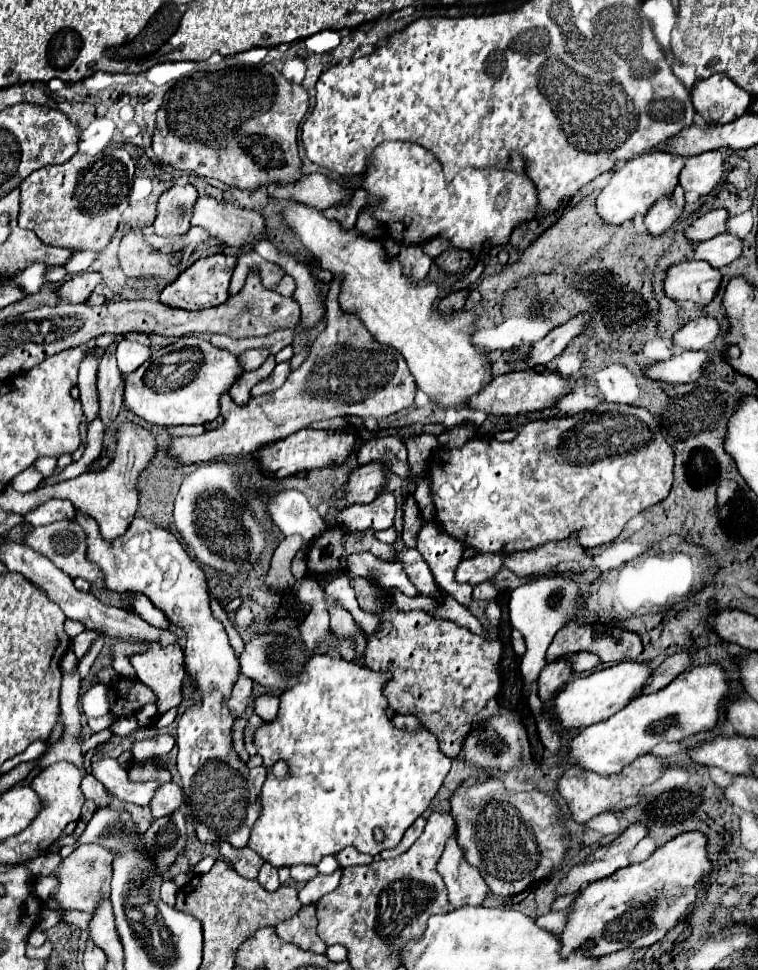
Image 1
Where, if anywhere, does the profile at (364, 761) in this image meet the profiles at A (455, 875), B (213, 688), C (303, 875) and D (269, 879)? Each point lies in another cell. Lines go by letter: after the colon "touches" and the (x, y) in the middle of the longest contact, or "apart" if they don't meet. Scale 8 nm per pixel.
A: apart
B: touches (261, 804)
C: touches (304, 864)
D: touches (271, 864)

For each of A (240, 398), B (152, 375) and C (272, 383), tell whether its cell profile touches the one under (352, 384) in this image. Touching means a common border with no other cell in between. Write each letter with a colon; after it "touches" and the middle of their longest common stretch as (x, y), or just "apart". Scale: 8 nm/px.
A: touches (236, 403)
B: touches (220, 403)
C: touches (274, 389)

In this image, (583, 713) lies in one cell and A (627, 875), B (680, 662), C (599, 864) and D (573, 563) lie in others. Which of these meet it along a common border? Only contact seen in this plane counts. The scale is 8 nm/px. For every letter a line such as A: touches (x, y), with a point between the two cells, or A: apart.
A: apart
B: touches (647, 681)
C: apart
D: apart

